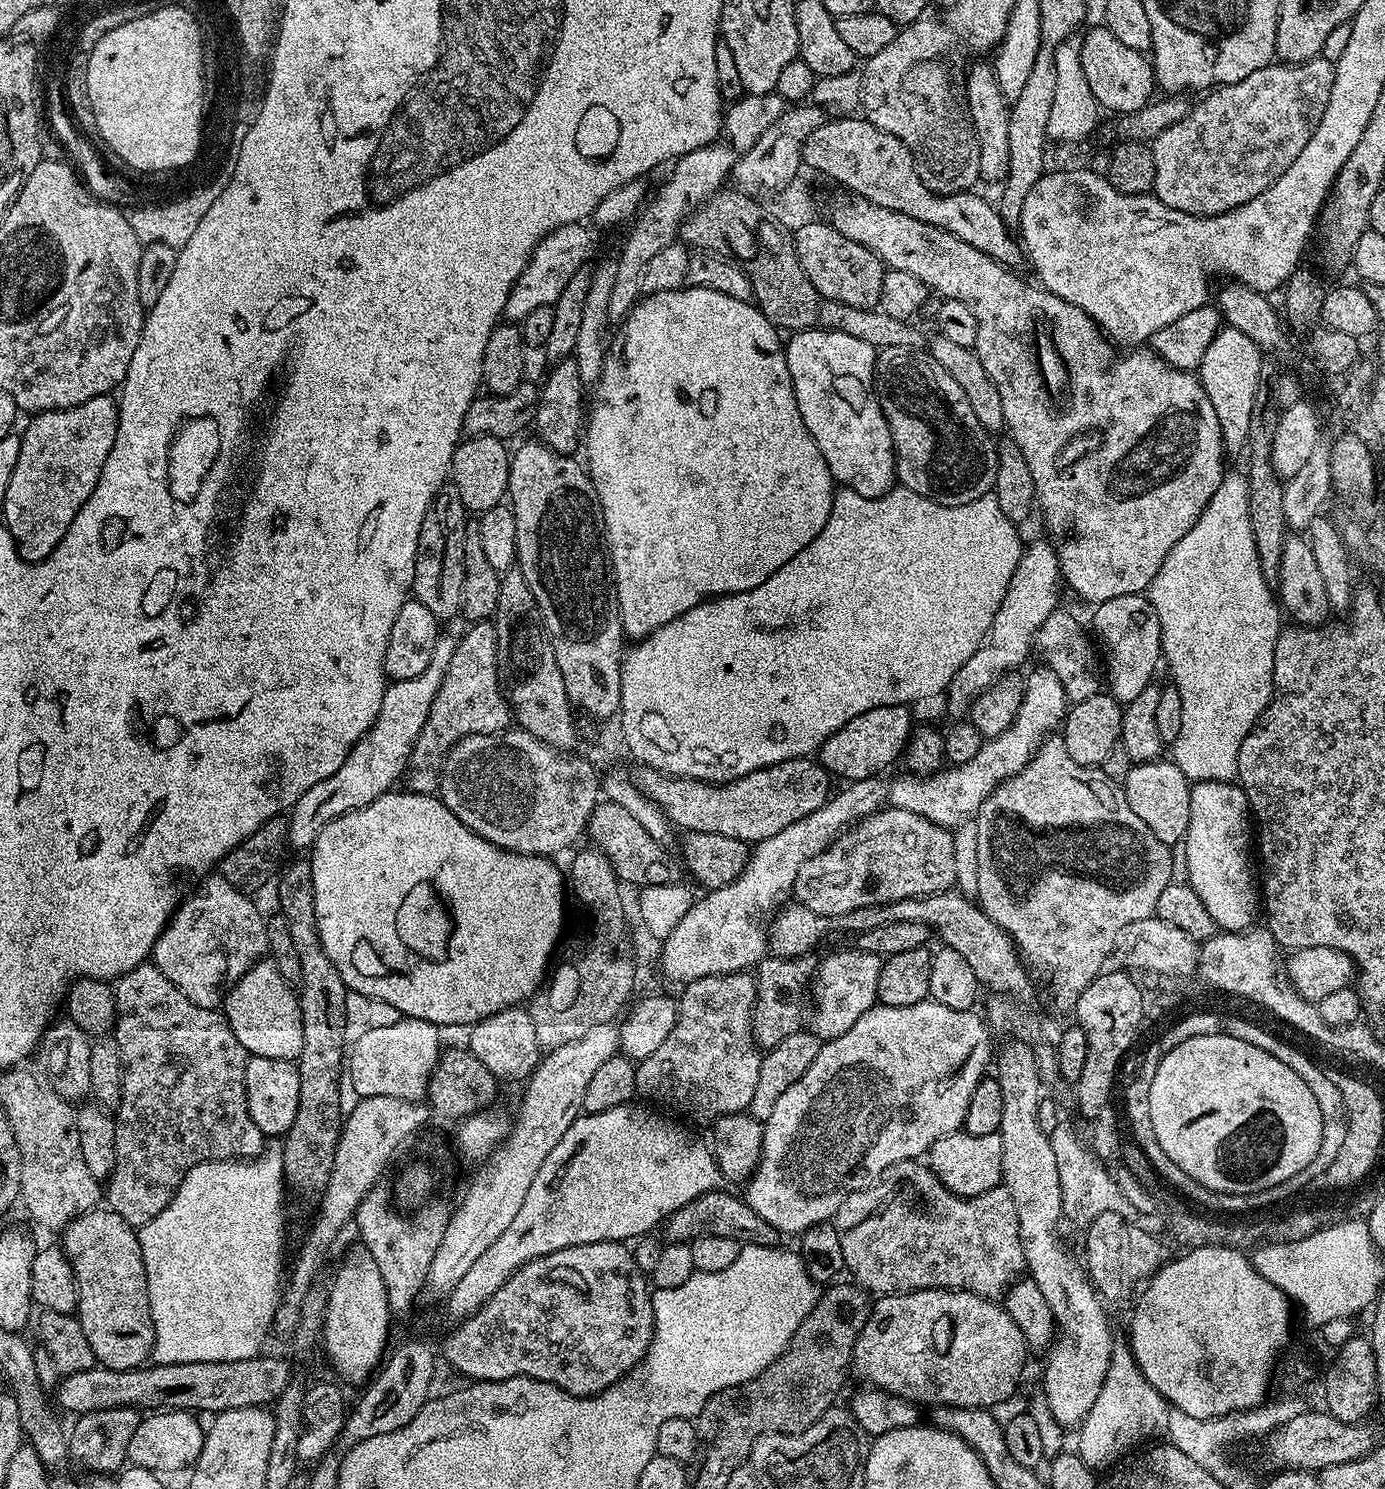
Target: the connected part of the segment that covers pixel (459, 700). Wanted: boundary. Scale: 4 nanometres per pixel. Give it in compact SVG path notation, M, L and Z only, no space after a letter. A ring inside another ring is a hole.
M476 622L457 643L446 678L434 698L426 726L408 759L407 791L417 796L432 796L440 787L440 771L448 751L462 738L474 734L495 736L513 723L512 705L504 694L498 670L498 634L495 623ZM509 723L509 724L508 724Z

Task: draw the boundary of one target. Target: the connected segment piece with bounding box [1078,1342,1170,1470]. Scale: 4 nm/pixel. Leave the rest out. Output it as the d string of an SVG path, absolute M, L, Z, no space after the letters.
M1124 1342L1113 1343L1112 1364L1106 1370L1106 1378L1098 1390L1096 1404L1090 1406L1086 1419L1078 1428L1078 1454L1083 1460L1088 1461L1088 1467L1093 1470L1111 1469L1114 1462L1121 1459L1120 1452L1129 1451L1128 1444L1143 1445L1144 1436L1156 1436L1167 1429L1169 1413L1168 1401L1145 1380L1142 1369L1136 1364L1131 1347Z

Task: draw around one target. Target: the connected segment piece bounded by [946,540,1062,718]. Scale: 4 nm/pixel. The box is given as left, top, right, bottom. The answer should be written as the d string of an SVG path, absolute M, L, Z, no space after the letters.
M1036 540L1032 545L1023 549L1020 562L1014 572L1014 578L1002 600L1002 606L998 606L998 614L994 614L994 622L990 626L987 637L980 649L970 654L968 661L954 674L954 678L948 684L946 697L948 696L948 712L952 718L964 718L969 715L973 700L990 686L997 684L1004 676L1009 675L1028 655L1033 655L1034 645L1040 635L1040 628L1050 618L1050 614L1057 611L1060 600L1060 588L1062 589L1062 577L1060 574L1060 559L1055 547L1044 540Z

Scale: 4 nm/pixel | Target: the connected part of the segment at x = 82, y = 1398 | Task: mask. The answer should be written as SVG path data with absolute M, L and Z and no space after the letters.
M261 1354L234 1362L153 1363L151 1366L132 1368L129 1372L115 1372L97 1366L85 1372L64 1376L56 1386L54 1397L71 1414L110 1408L191 1410L196 1414L217 1414L242 1407L272 1406L293 1380L294 1376L286 1361Z

